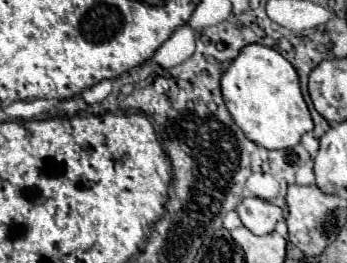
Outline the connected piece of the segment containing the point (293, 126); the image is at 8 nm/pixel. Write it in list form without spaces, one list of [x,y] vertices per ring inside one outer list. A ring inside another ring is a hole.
[[[247,44],[221,76],[221,92],[227,110],[245,136],[267,150],[293,148],[305,132],[313,130],[309,108],[299,88],[299,76],[291,62],[275,48],[265,44]]]

